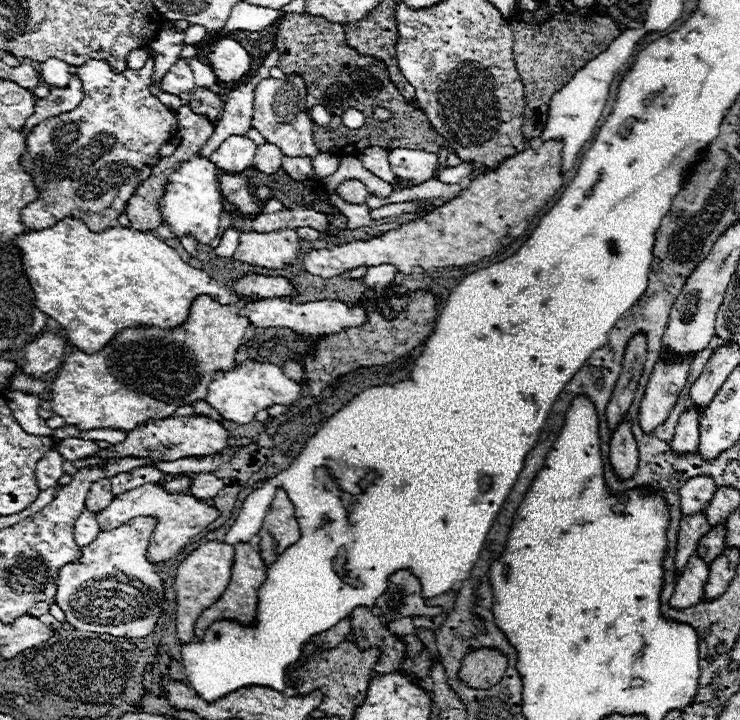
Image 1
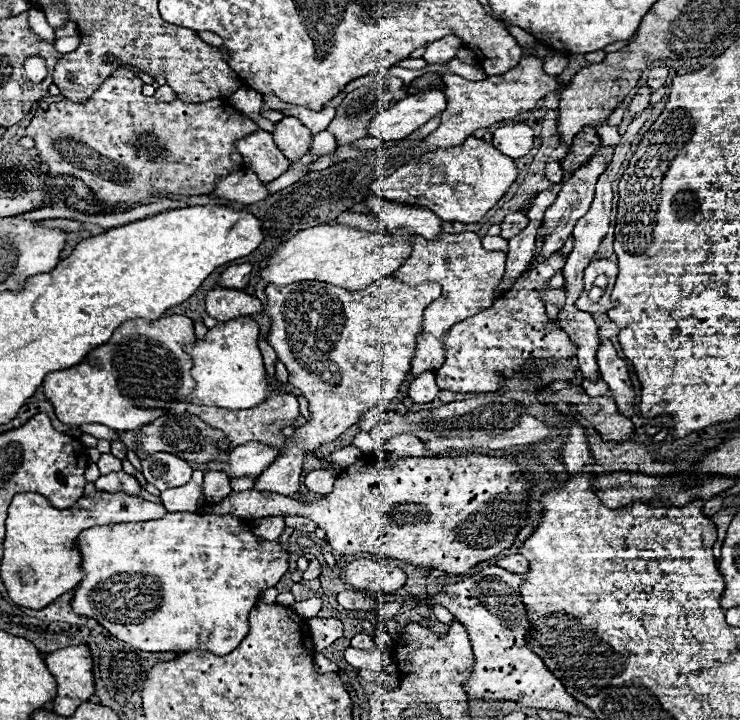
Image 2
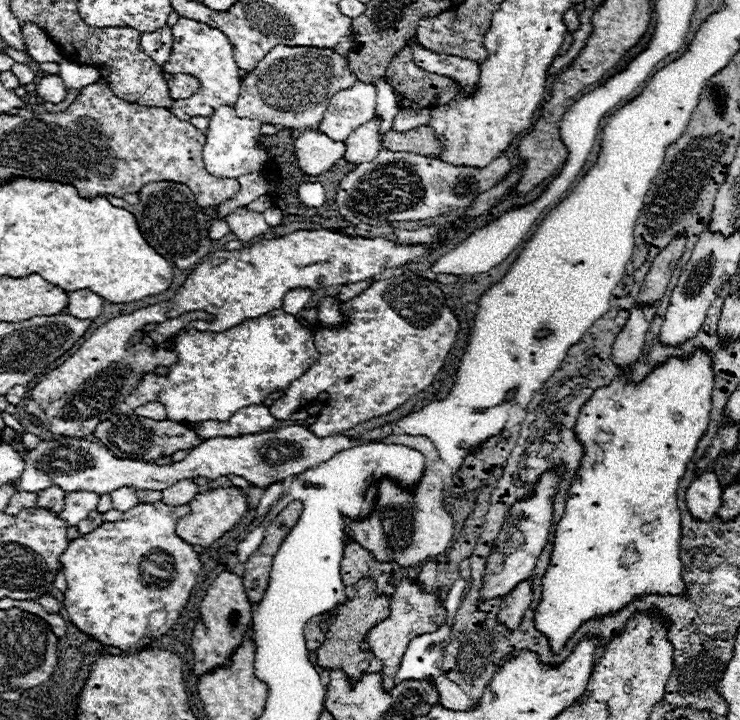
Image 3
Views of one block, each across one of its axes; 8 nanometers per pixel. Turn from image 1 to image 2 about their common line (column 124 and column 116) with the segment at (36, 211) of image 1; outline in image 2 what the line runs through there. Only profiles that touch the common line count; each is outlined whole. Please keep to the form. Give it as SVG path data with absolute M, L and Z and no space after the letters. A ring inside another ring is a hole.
M124 68L116 70L110 78L102 82L102 86L82 104L72 104L68 100L50 104L48 110L38 110L26 134L34 138L36 148L42 152L42 162L48 164L48 174L70 174L80 178L98 198L98 204L88 204L74 196L68 198L70 208L80 212L100 214L104 208L118 208L128 206L134 208L138 204L150 204L146 200L158 202L152 194L154 192L170 192L170 194L210 194L216 190L218 178L244 170L244 162L240 152L236 150L234 142L238 138L246 138L252 134L258 124L238 112L224 100L208 100L202 104L186 104L182 100L160 102L154 96L144 96L140 88L140 80L134 72Z

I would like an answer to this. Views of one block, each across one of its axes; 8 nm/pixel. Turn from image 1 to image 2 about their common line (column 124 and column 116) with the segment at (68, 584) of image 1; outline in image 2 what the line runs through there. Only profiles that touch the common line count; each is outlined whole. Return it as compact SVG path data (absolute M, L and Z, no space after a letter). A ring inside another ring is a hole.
M194 510L194 512L168 512L164 518L148 520L148 522L120 522L114 526L94 526L78 536L78 548L82 554L82 570L86 572L84 580L76 586L74 598L72 598L72 610L80 616L96 618L110 634L114 634L118 640L128 642L130 646L144 650L144 652L186 652L186 650L208 650L212 654L228 654L234 650L242 638L248 634L248 614L258 604L258 598L262 590L276 586L282 574L288 570L288 558L290 552L282 548L280 540L268 542L252 534L252 528L242 518L230 518L218 516L210 510Z

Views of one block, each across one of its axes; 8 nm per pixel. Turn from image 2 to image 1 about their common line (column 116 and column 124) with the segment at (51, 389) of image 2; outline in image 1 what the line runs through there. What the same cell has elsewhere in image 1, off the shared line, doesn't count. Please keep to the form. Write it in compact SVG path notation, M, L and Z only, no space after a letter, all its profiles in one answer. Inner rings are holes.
M246 274L238 278L232 286L232 292L240 298L236 304L222 306L212 296L198 296L192 306L188 320L182 326L176 326L172 330L162 328L126 328L114 336L110 344L106 344L96 354L86 354L82 350L74 350L64 358L64 362L58 368L58 374L52 380L50 392L50 406L52 412L62 416L66 424L76 426L78 430L94 430L94 428L114 428L114 430L134 430L138 424L150 420L150 418L168 418L174 414L178 406L188 406L194 400L204 400L208 394L208 384L214 380L214 374L218 370L230 370L234 364L236 350L240 348L240 342L244 338L244 332L250 324L246 316L240 316L240 310L254 300L262 298L284 298L294 296L296 288L292 280L284 276L264 276L264 274Z

